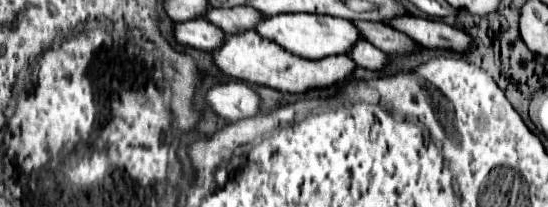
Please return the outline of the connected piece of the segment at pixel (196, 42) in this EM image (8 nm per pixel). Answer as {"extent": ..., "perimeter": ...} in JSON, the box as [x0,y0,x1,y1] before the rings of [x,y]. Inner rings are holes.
{"extent":[173,17,223,51],"perimeter":[[[203,17],[189,19],[175,23],[173,27],[173,37],[177,43],[193,47],[193,49],[203,49],[203,51],[213,51],[223,43],[223,33],[217,29],[213,23],[209,23]]]}

